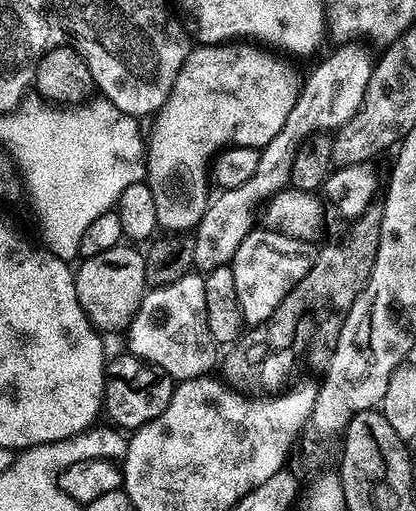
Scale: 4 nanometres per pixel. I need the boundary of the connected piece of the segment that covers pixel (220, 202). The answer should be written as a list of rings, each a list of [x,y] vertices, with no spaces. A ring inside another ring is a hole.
[[[353,42],[335,46],[334,52],[327,59],[322,59],[314,67],[310,76],[305,76],[302,90],[298,92],[296,105],[292,105],[292,113],[284,121],[284,126],[268,145],[261,148],[259,164],[255,172],[242,185],[228,188],[215,194],[210,200],[204,217],[193,232],[194,267],[205,273],[225,267],[234,258],[236,249],[240,249],[240,241],[255,230],[254,214],[259,214],[260,208],[277,191],[287,190],[292,161],[296,161],[296,153],[300,145],[315,133],[326,133],[331,129],[342,127],[360,109],[368,89],[368,77],[372,66],[372,55],[365,51],[365,46]]]

